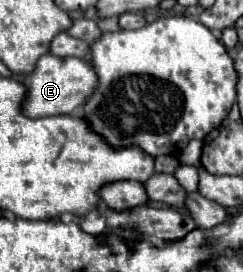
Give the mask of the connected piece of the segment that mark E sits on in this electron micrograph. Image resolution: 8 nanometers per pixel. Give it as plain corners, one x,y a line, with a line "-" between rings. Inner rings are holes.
45,54
39,58
33,74
29,74
23,84
27,86
27,98
23,102
23,112
27,116
43,118
43,116
74,115
93,96
95,88
99,86
99,76
91,60

